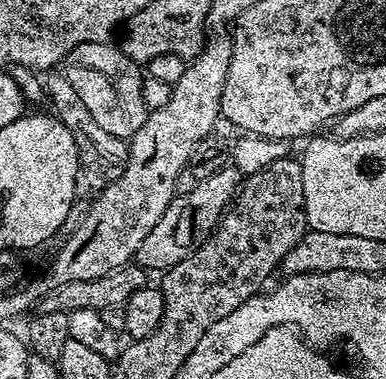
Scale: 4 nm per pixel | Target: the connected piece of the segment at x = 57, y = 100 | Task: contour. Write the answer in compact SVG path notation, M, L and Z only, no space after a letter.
M45 71L42 76L42 88L46 96L52 99L54 107L64 108L58 112L59 119L64 121L65 126L74 130L76 147L80 150L80 176L83 183L85 180L92 190L99 190L114 183L128 161L128 144L123 139L106 134L102 126L98 126L87 114L81 114L80 100L74 94L74 86L66 82L63 71Z

